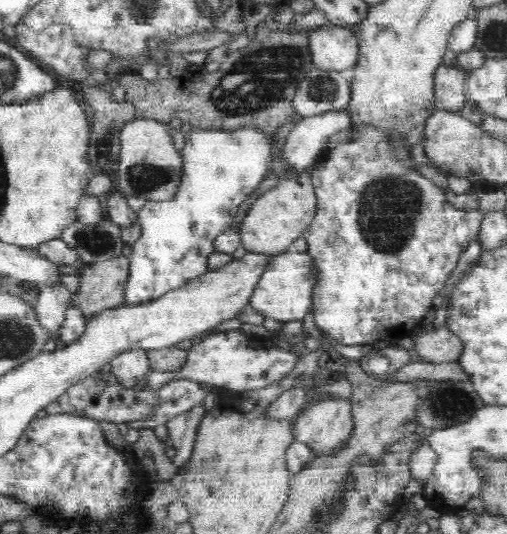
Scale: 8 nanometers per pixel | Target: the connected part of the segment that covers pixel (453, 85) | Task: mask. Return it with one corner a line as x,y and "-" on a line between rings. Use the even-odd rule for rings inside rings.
440,66
434,78
434,94
437,110
458,113
464,108
467,95
464,93
464,70
457,67

